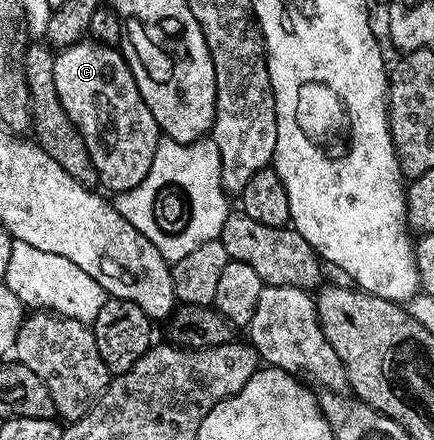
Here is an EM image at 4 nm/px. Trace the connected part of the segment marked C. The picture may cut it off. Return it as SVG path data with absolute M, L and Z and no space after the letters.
M86 38L69 48L60 49L54 58L55 89L58 91L62 106L81 132L100 176L100 183L109 187L113 194L120 194L139 186L151 170L155 158L157 143L163 139L160 126L155 122L155 114L143 100L139 86L129 69L124 55L111 44L102 44L100 40Z

